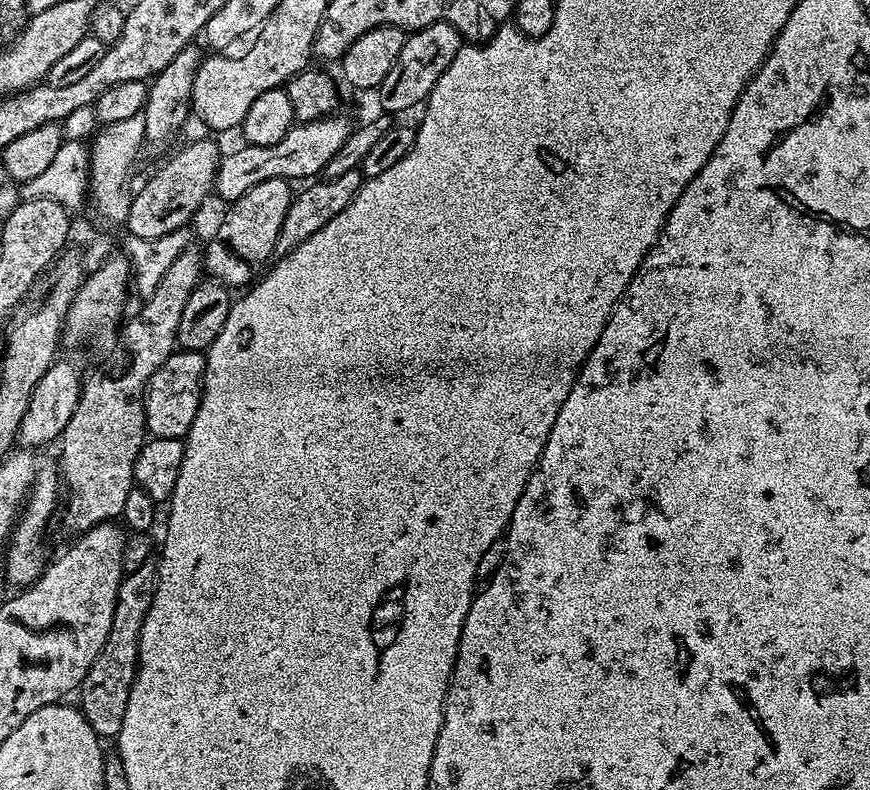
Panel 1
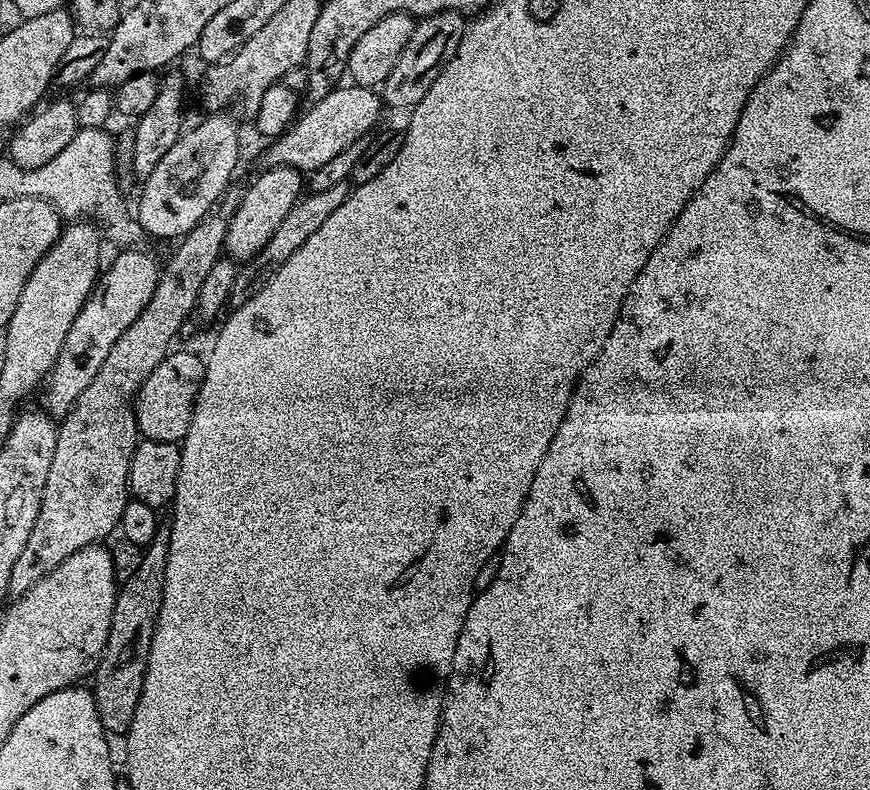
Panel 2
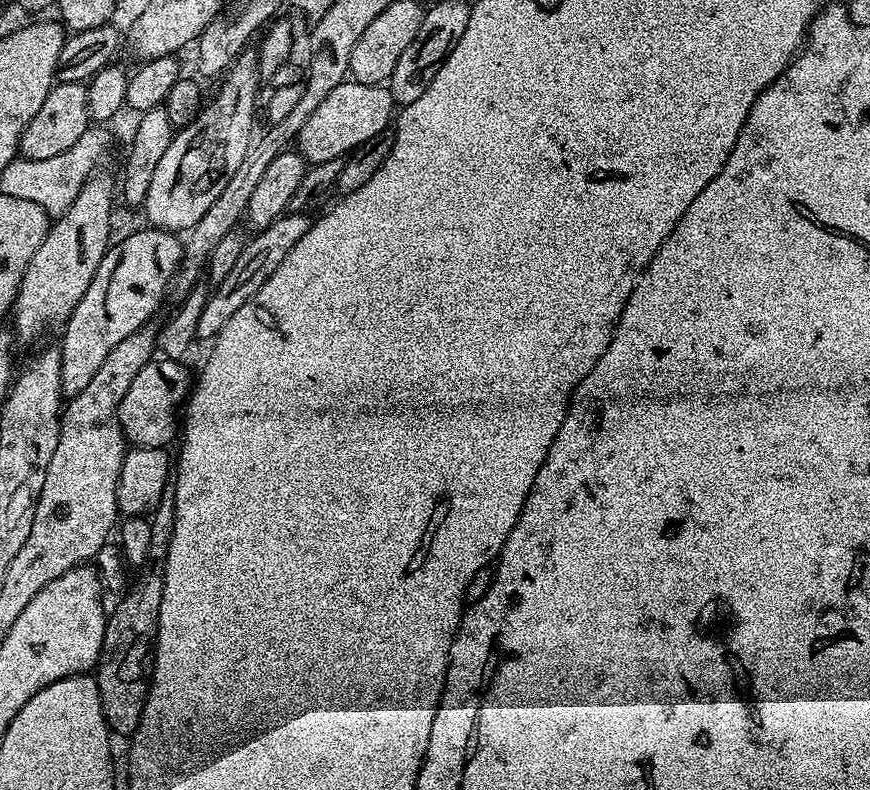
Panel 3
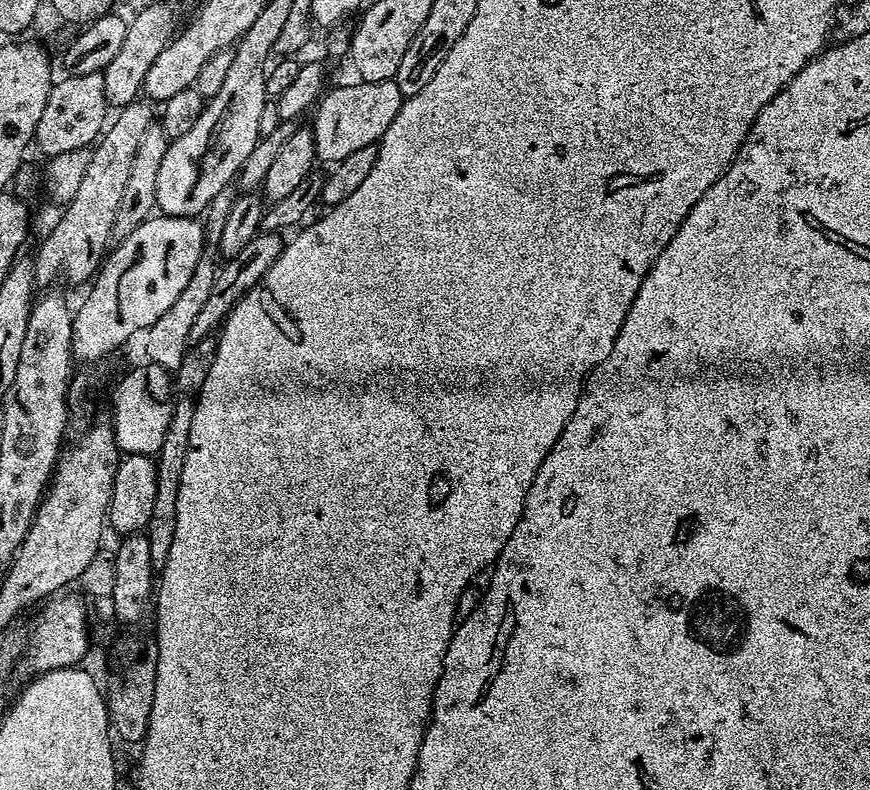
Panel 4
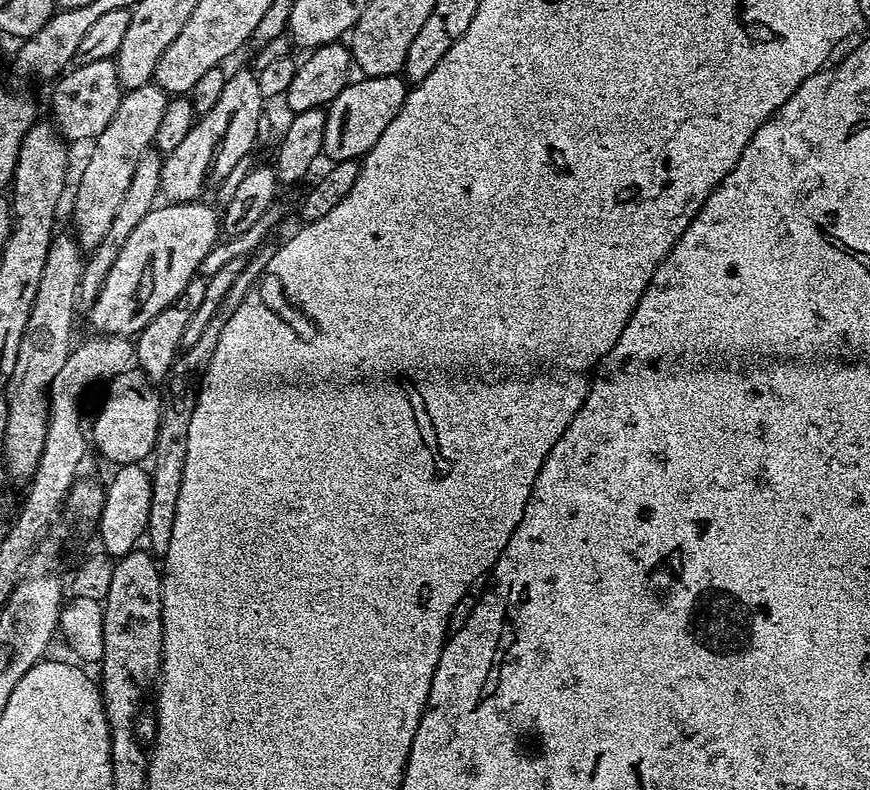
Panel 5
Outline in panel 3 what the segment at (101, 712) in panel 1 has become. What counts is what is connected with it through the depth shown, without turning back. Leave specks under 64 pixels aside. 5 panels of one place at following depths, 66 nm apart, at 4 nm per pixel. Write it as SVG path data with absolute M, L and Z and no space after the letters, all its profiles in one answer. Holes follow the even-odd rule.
M169 486L162 494L162 502L150 513L150 554L146 554L146 562L139 565L134 579L127 585L126 591L119 597L116 609L109 611L104 626L104 649L100 652L100 662L94 669L94 679L100 691L100 701L104 711L104 720L113 733L124 738L131 738L136 733L138 722L142 718L144 700L148 696L150 669L154 659L154 641L158 614L162 606L162 590L164 589L164 563L170 550L170 538L174 538L174 518L176 517L176 490Z

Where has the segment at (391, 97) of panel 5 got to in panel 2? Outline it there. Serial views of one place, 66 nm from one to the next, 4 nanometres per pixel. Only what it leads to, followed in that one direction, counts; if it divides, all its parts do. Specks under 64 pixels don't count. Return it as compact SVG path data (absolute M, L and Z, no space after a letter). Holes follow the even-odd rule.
M337 86L330 94L326 94L326 98L322 98L322 102L308 104L305 112L303 109L286 131L269 143L272 145L263 163L269 168L290 167L307 174L330 162L330 158L346 150L346 146L365 139L380 120L381 97L371 88L344 87Z

